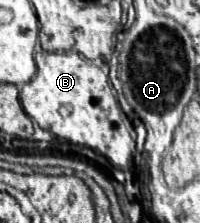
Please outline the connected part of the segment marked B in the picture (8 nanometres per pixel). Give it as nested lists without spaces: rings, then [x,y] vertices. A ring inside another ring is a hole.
[[[76,52],[36,54],[36,76],[22,86],[16,86],[20,93],[20,104],[24,112],[42,128],[58,138],[72,144],[92,148],[106,156],[114,166],[128,170],[132,166],[134,130],[128,116],[122,112],[116,92],[108,76],[94,66],[90,60]]]

